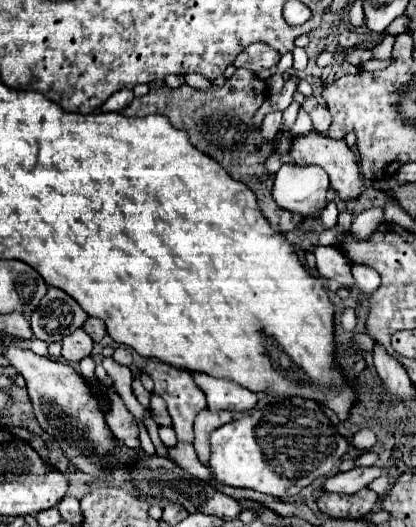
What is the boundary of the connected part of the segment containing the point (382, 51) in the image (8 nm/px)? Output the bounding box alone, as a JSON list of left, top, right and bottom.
[372,36,396,60]

